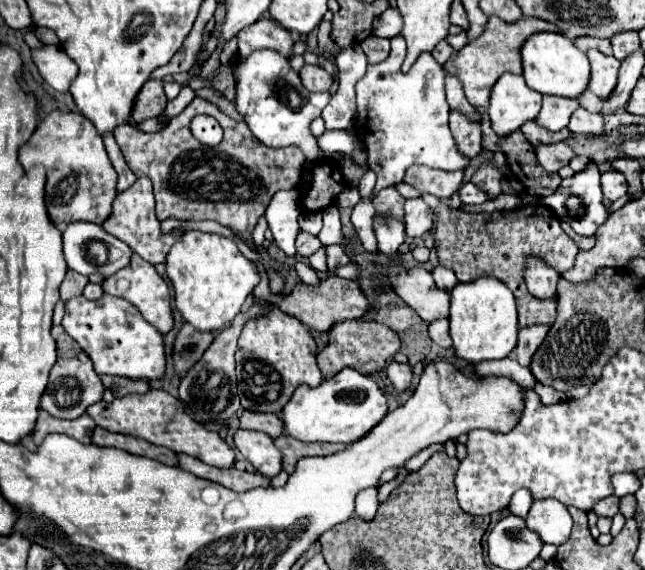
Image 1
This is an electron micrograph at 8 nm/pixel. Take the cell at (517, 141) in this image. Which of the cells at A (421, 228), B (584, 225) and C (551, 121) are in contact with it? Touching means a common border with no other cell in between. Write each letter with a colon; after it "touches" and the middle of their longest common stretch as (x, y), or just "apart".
A: apart
B: touches (553, 192)
C: apart

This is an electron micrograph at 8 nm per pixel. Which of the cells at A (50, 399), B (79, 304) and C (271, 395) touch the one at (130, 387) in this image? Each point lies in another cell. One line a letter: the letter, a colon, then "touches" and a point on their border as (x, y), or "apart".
A: touches (102, 381)
B: touches (125, 377)
C: apart

